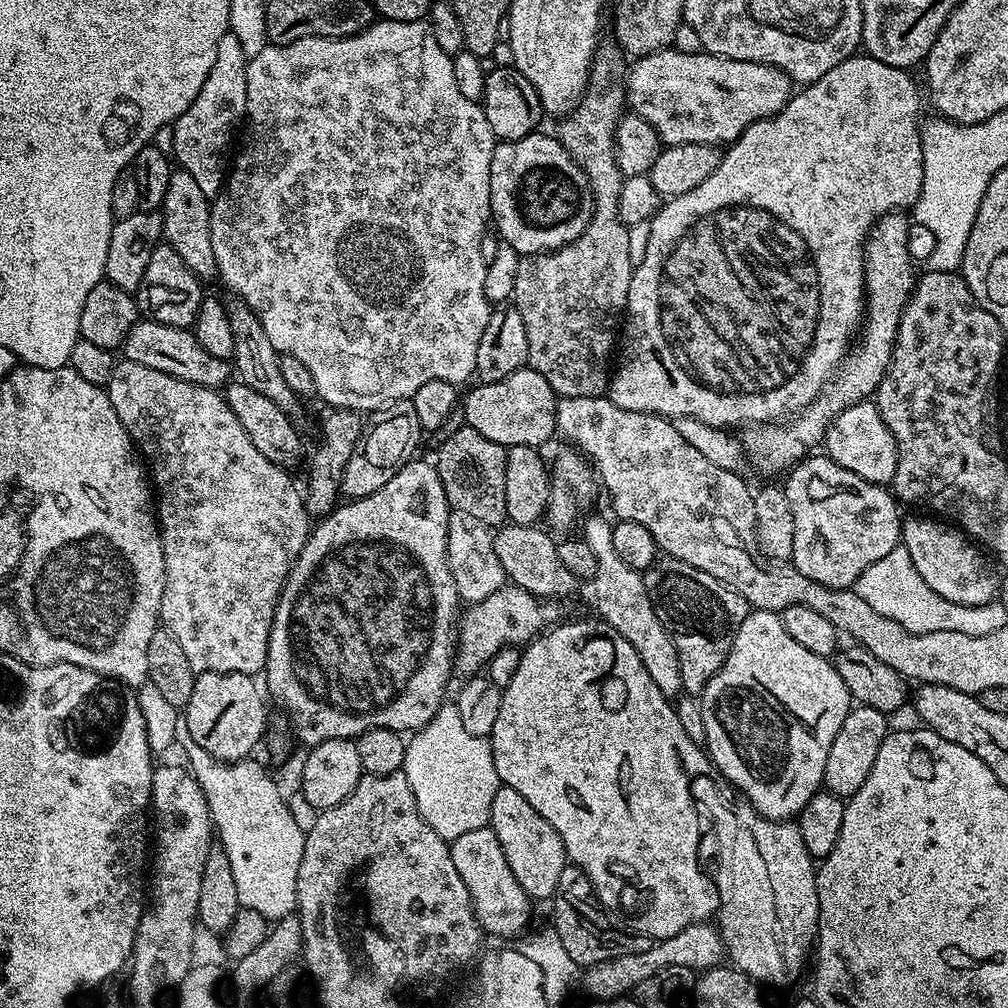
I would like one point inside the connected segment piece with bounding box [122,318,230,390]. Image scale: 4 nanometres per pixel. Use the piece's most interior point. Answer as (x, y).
(176, 351)

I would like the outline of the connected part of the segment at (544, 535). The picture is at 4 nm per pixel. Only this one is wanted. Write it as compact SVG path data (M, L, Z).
M511 522L497 527L492 538L494 554L498 554L498 562L502 562L505 577L531 596L572 596L578 588L578 581L558 559L557 541L552 540L553 533L541 528L536 524L518 525Z

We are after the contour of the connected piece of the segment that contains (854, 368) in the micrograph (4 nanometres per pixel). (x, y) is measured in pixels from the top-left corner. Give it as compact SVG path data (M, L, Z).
M889 212L868 231L868 238L864 241L864 315L858 339L840 361L830 383L812 403L783 422L752 426L745 431L748 433L742 436L742 443L749 465L753 464L762 472L791 469L815 449L812 448L815 444L817 447L823 441L839 412L875 393L890 366L898 322L912 296L912 289L916 287L917 277L912 276L914 261L908 249L909 223L907 215Z

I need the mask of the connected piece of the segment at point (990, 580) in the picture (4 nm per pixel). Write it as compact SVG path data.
M928 514L916 515L920 516L903 521L902 547L910 554L914 570L922 574L922 582L926 582L934 594L942 594L942 598L962 606L982 606L997 599L998 572L988 565L989 557L951 523Z

